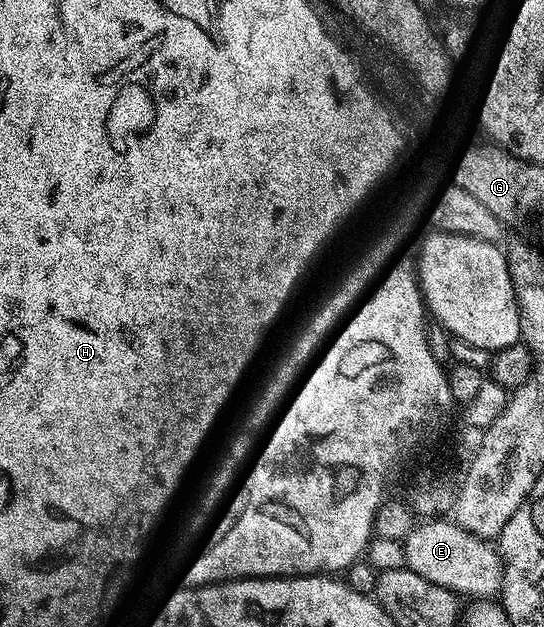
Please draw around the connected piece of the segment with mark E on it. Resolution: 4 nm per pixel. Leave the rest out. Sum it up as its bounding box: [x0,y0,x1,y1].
[404,518,502,598]

